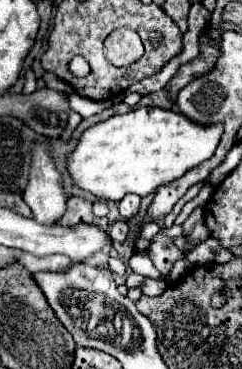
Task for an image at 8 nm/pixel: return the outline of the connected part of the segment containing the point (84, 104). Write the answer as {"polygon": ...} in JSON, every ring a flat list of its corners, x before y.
{"polygon":[[69,94,69,106,71,106,71,110,75,110,75,112,79,112,83,118,89,118,89,116,93,116,93,114,97,114,97,112,101,112,103,108,109,108,113,102,111,100,103,100,103,102,95,102,95,100,89,100,89,98,83,98,83,96,79,96,79,94]]}

